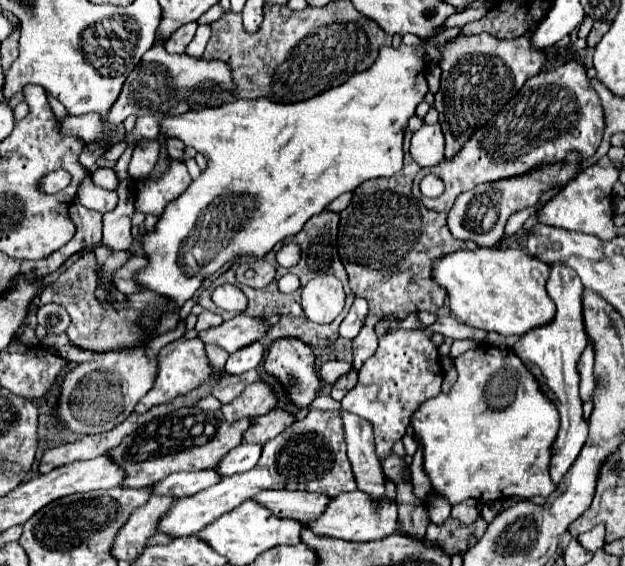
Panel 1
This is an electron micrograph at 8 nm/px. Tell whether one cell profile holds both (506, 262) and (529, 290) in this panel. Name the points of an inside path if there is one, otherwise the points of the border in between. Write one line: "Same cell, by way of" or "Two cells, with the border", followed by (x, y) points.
Same cell, by way of (520, 275)

